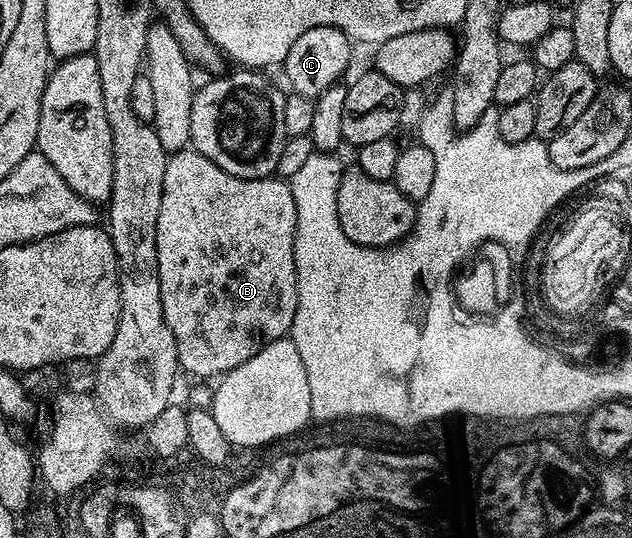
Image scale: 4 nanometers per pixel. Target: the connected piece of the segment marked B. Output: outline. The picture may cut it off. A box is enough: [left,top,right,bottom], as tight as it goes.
[157,149,297,381]

